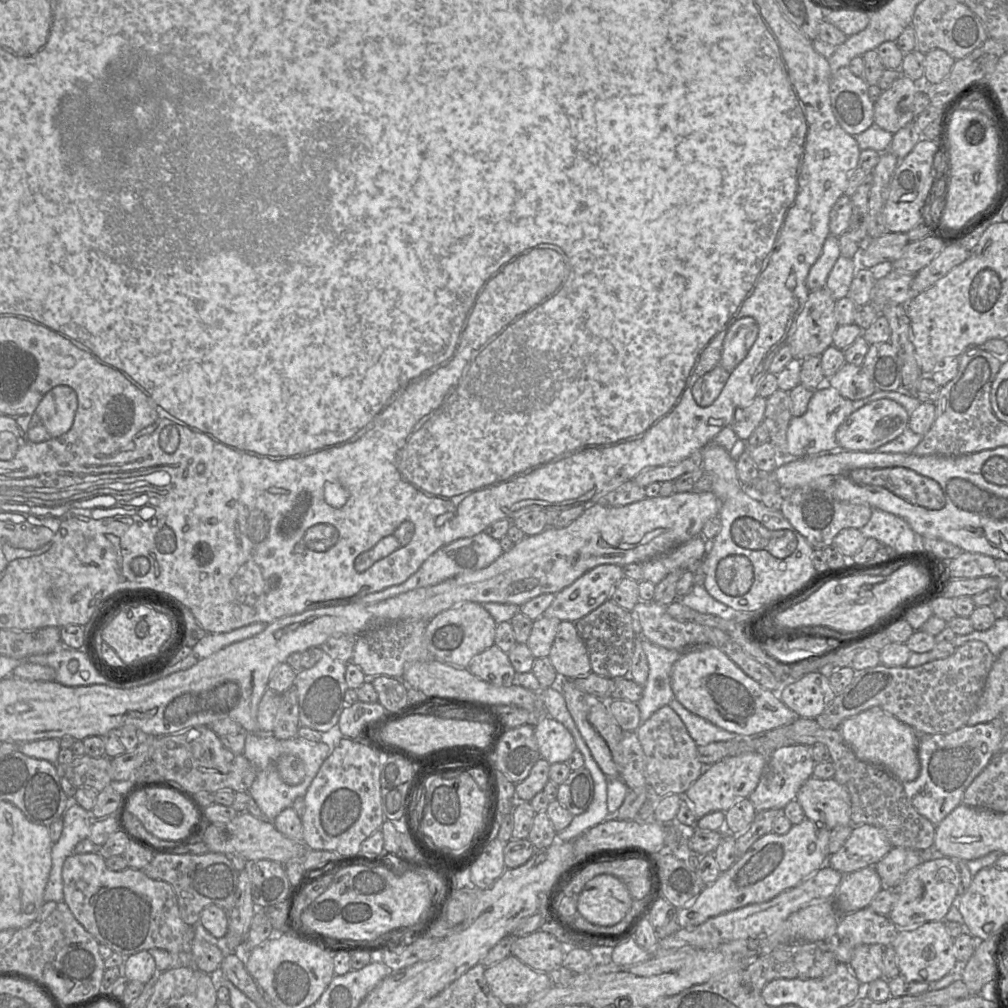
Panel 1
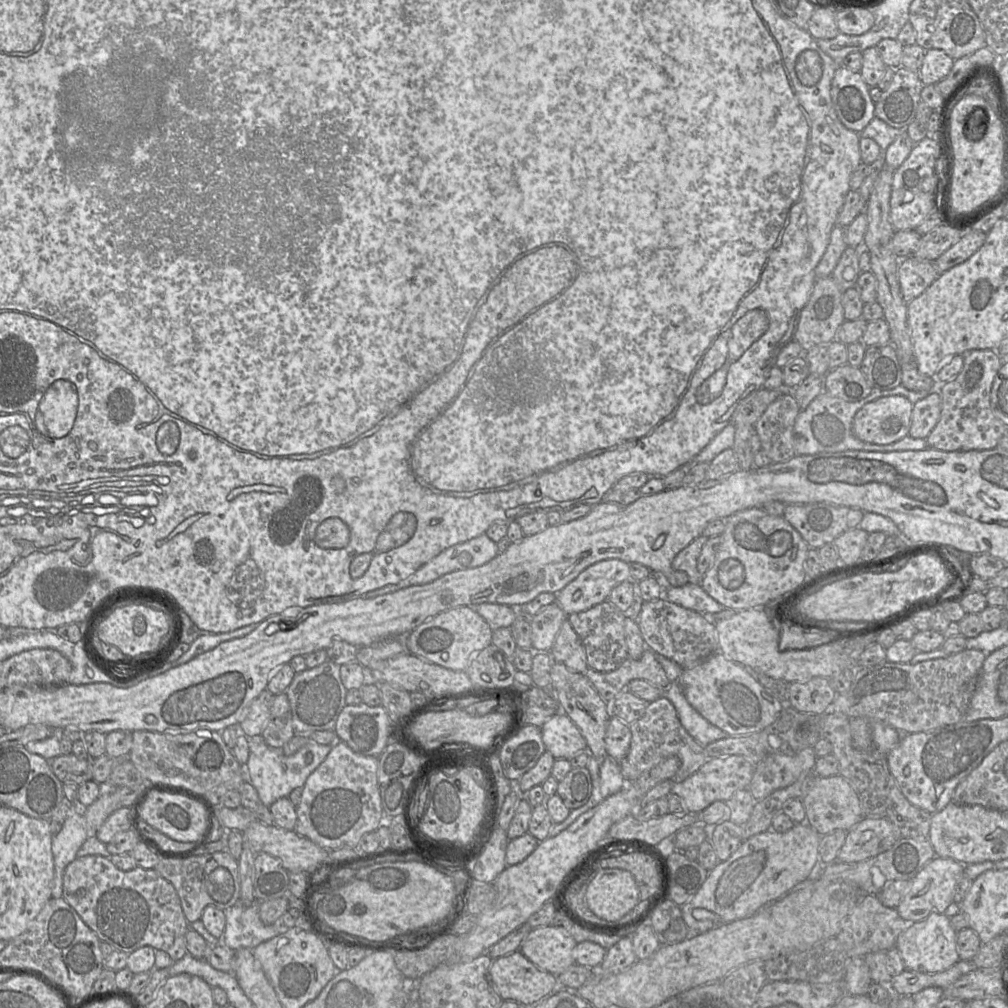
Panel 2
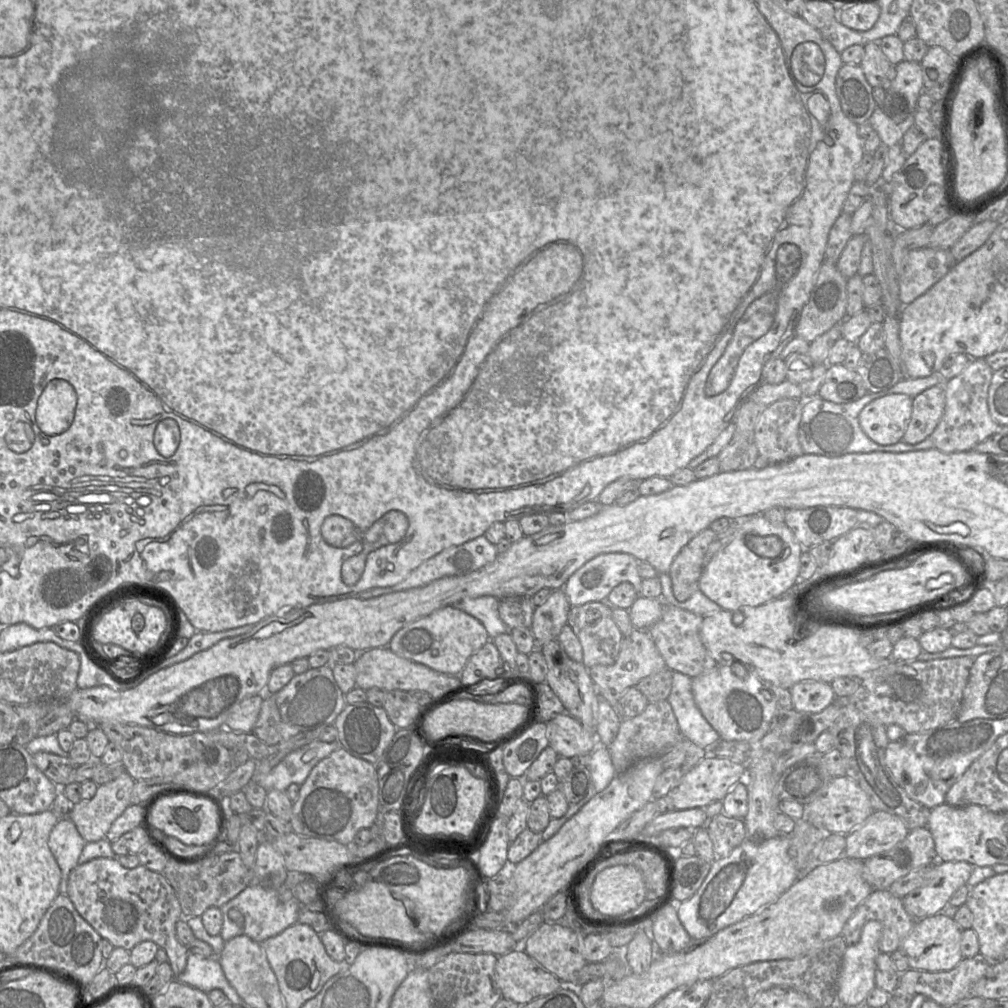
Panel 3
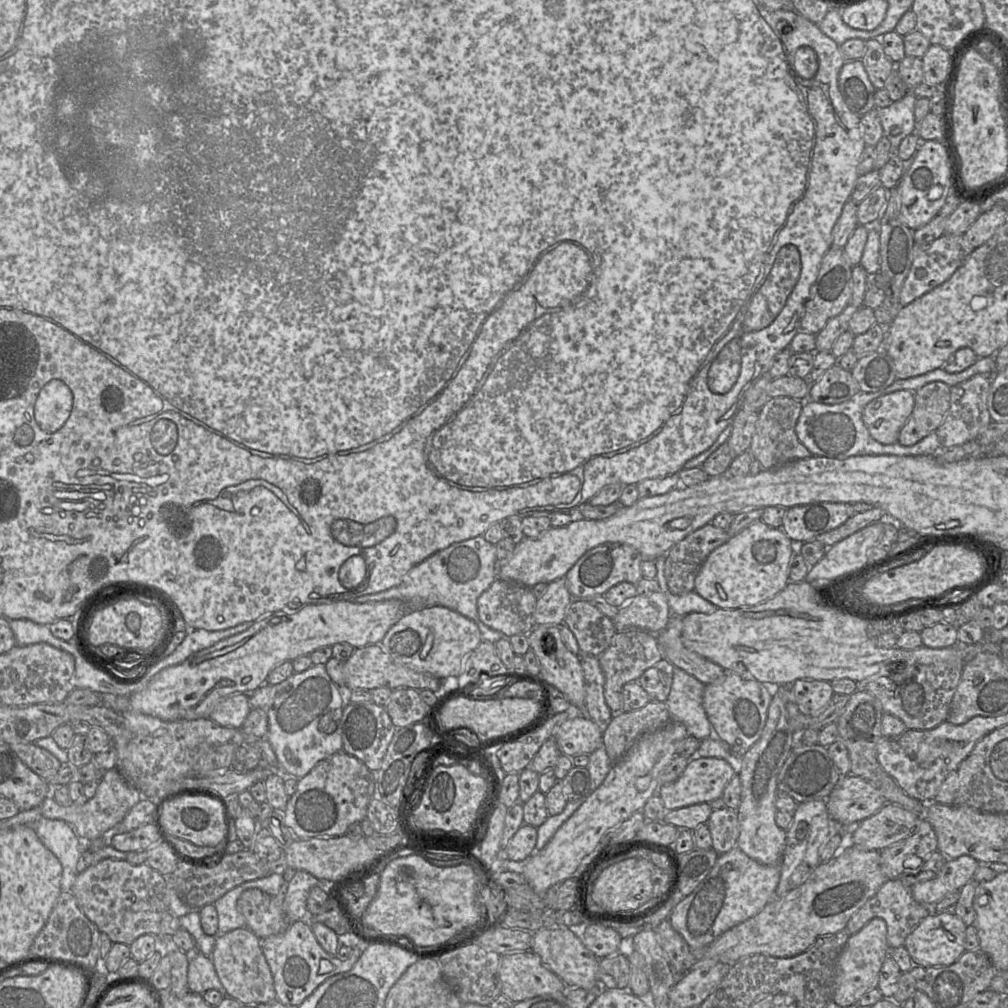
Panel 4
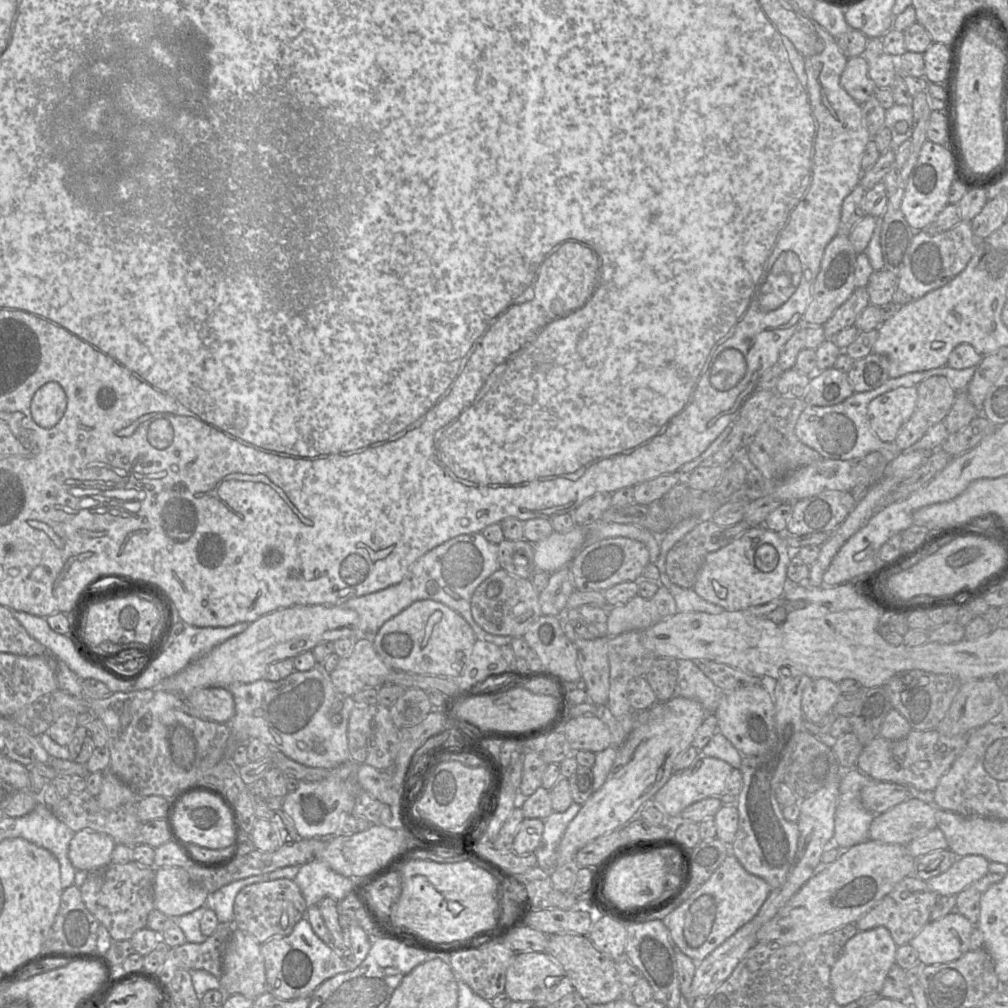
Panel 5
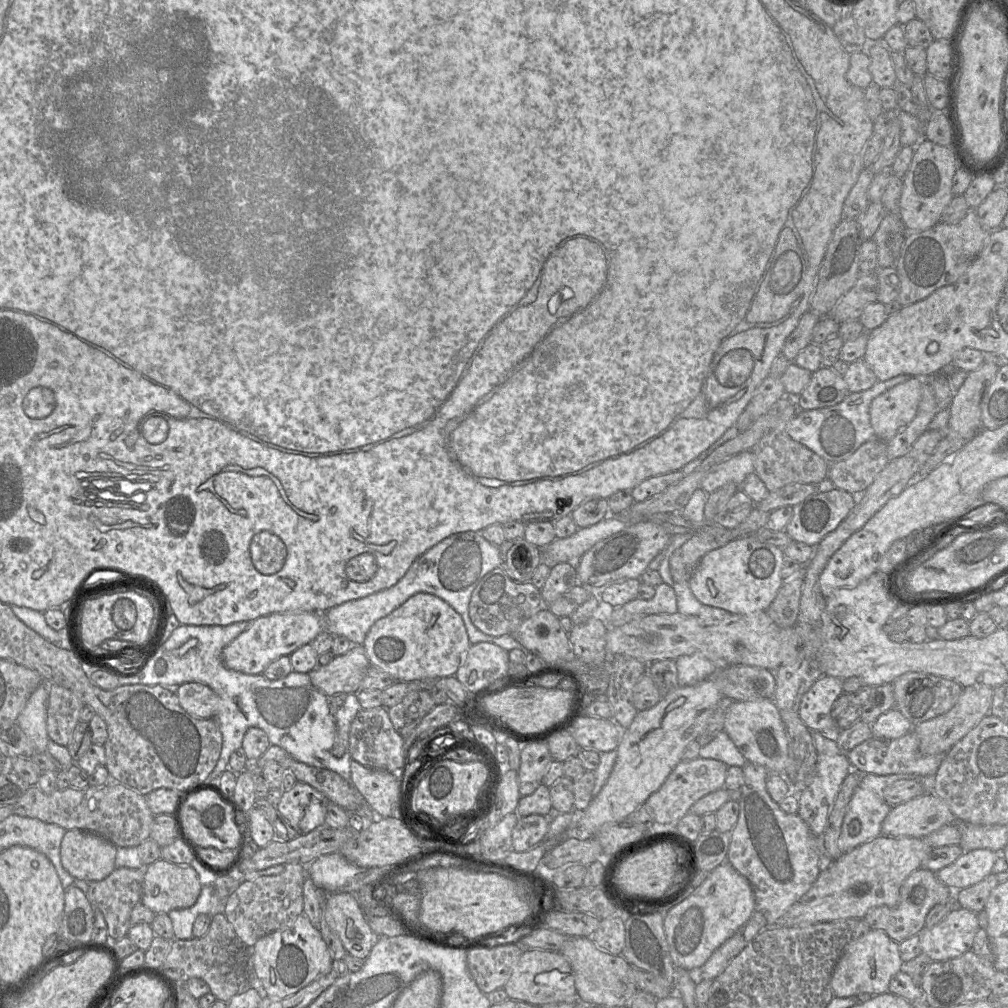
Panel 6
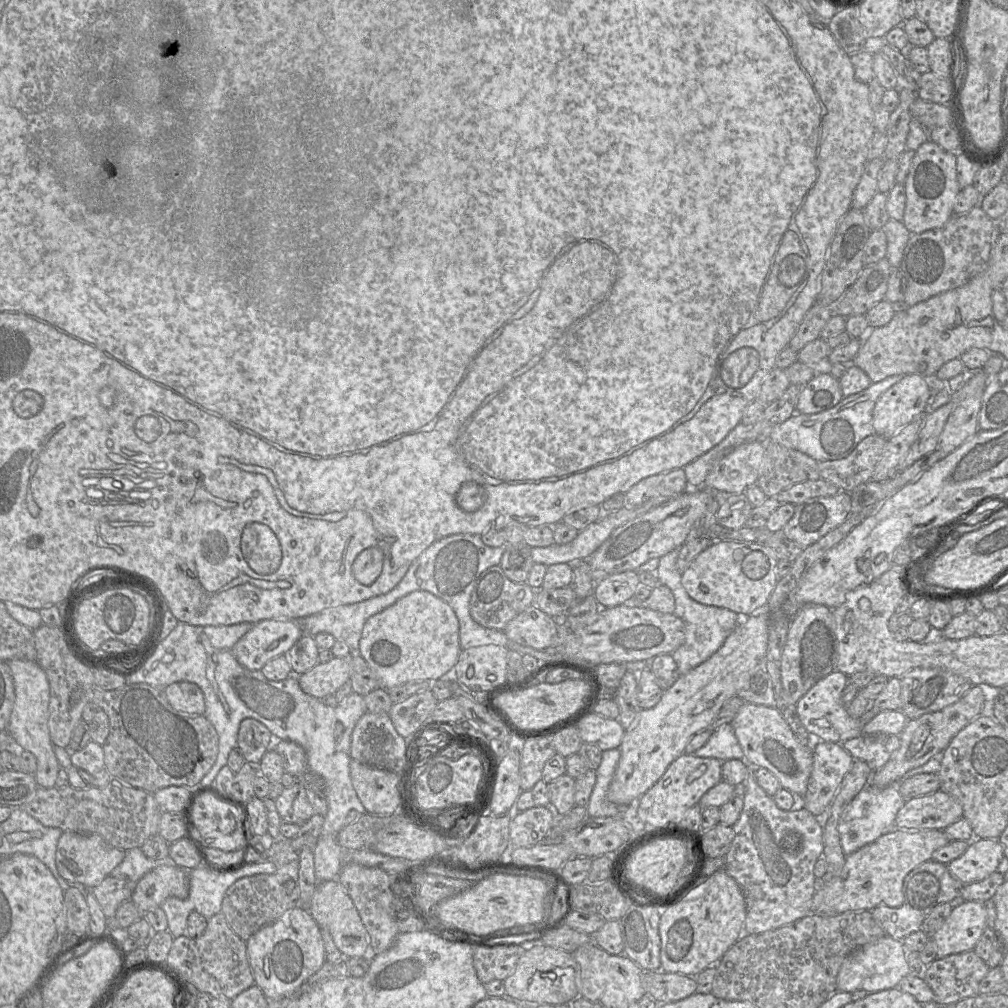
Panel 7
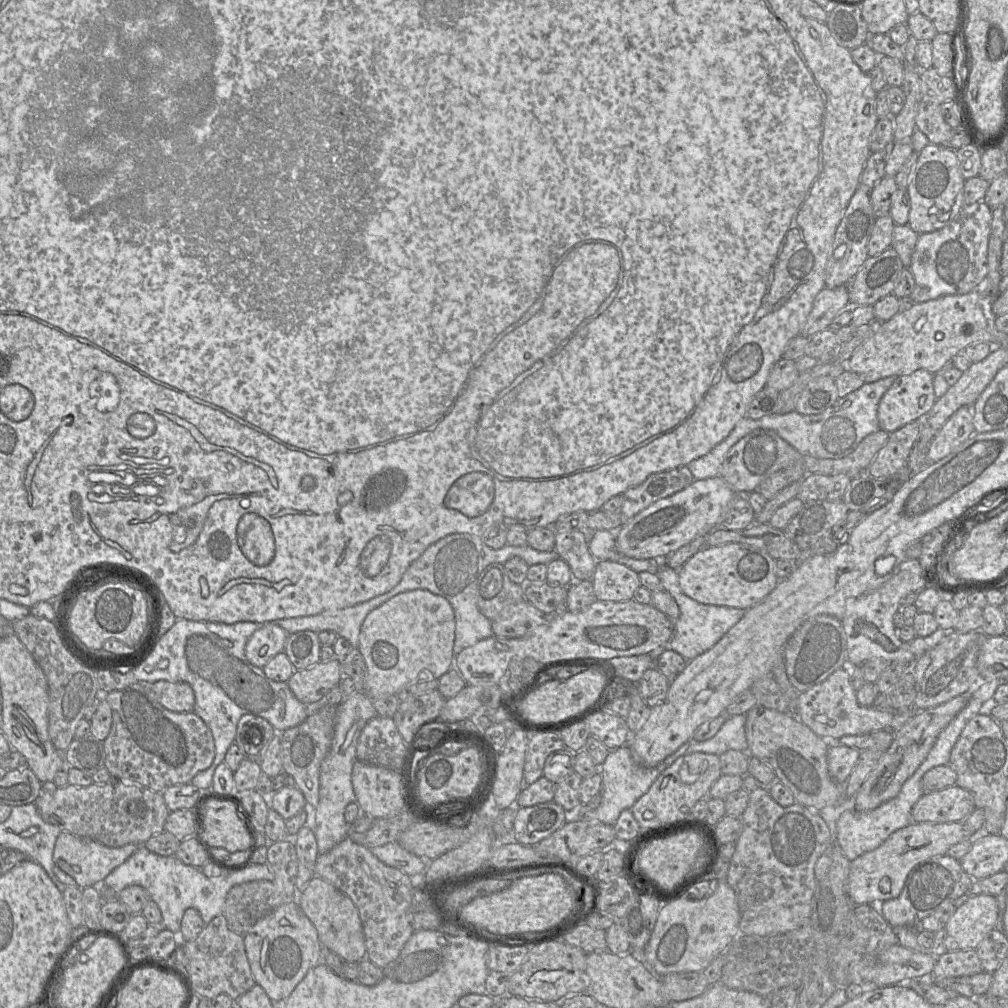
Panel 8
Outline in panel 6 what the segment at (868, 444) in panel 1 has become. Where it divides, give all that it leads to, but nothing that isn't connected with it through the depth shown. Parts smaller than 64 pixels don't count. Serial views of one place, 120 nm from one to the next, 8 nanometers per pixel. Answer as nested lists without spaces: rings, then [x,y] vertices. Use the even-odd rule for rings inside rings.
[[[912,377],[877,396],[870,405],[870,424],[878,439],[889,442],[916,416],[922,397],[921,379]]]

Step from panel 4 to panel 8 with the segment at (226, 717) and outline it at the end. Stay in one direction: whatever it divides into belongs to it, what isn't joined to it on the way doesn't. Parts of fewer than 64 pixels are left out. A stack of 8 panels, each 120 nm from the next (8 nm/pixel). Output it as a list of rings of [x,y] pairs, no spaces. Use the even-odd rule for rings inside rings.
[[[159,680],[150,684],[157,701],[173,712],[191,712],[195,704],[195,694],[186,682]]]

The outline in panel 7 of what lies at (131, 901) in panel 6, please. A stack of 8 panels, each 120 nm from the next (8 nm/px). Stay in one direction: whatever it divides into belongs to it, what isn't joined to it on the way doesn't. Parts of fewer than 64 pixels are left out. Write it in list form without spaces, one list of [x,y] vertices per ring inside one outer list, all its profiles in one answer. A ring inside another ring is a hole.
[[[107,876],[94,888],[90,888],[107,920],[115,916],[118,906],[131,899],[136,882],[128,878]]]

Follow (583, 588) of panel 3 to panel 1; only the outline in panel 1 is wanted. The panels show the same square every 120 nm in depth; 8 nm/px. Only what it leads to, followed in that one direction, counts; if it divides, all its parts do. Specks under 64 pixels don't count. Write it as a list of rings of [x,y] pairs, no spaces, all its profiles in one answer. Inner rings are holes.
[[[598,565],[556,593],[543,616],[575,623],[610,599],[613,589],[623,577],[620,565]]]

